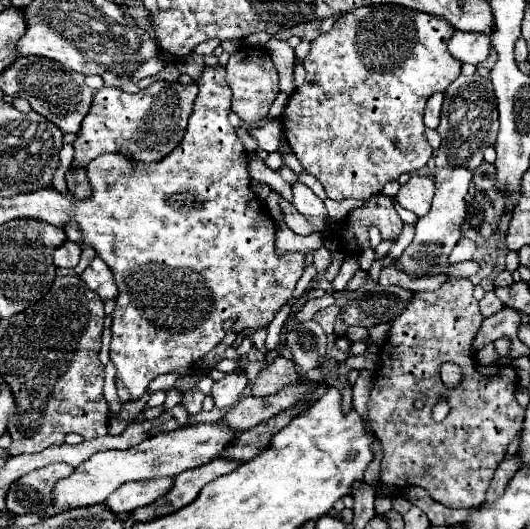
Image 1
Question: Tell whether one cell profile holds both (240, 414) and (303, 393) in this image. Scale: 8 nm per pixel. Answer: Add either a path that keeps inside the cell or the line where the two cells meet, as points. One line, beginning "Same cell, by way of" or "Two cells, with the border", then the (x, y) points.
Same cell, by way of (274, 409)

